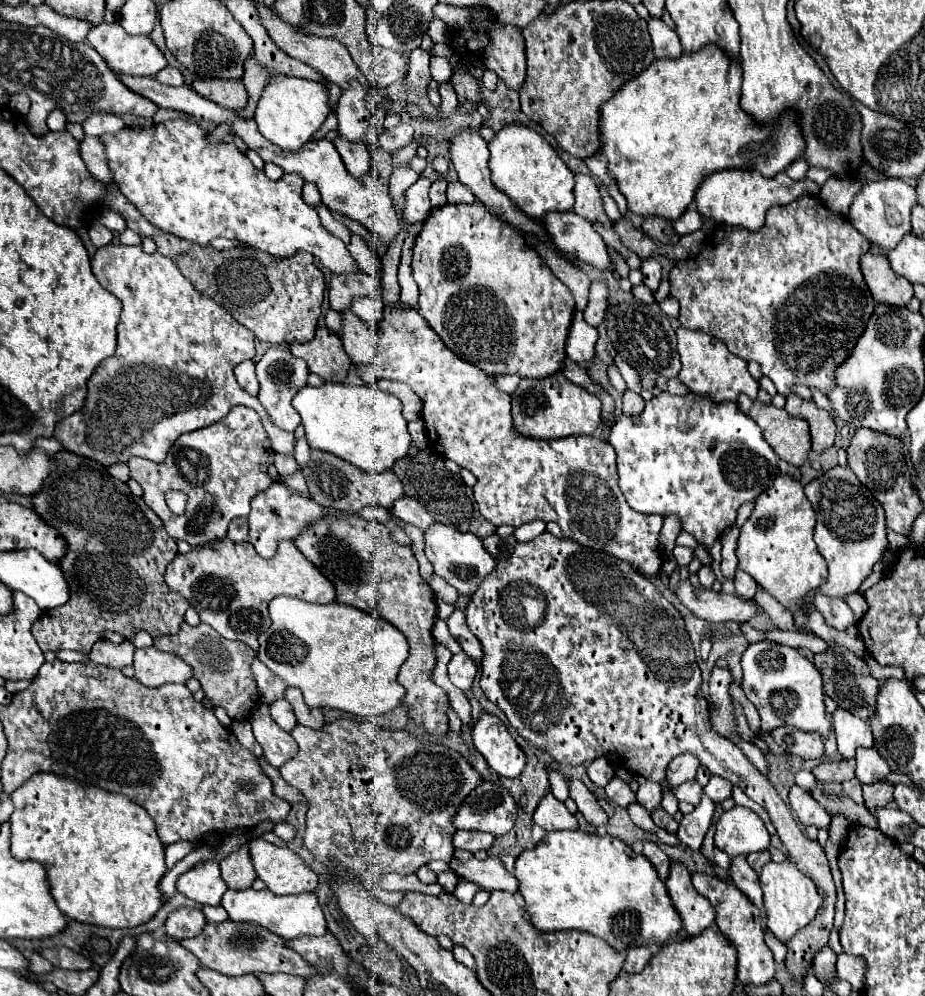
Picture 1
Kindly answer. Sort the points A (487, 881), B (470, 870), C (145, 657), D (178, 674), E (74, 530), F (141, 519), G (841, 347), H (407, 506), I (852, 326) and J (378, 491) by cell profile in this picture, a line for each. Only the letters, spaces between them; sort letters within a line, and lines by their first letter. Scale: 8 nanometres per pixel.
A B
C D
E F
G I
H
J

